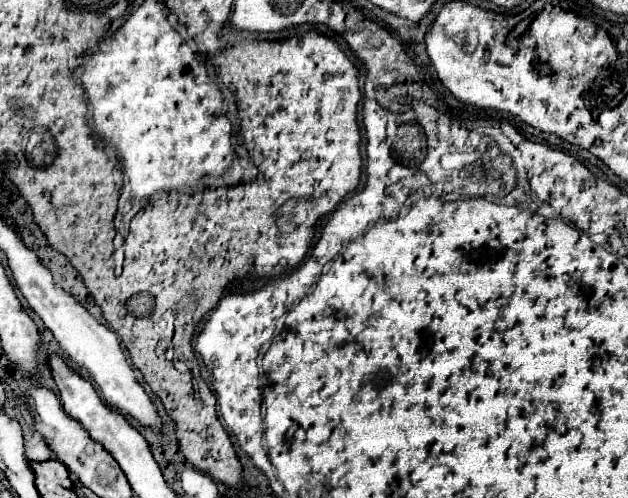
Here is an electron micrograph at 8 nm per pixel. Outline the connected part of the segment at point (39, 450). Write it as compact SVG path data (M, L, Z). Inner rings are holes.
M40 440L40 442L34 444L34 446L30 446L30 448L26 450L26 456L28 456L28 460L36 460L36 462L54 460L54 458L56 458L56 454L50 452L50 448L48 448L48 444L46 444L44 440Z

